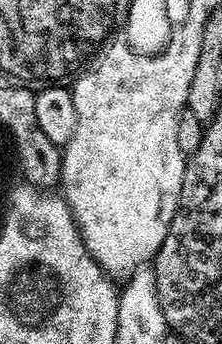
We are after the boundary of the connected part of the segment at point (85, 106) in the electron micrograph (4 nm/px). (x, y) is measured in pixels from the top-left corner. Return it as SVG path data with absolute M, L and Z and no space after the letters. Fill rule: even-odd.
M102 48L96 54L96 61L97 70L86 68L71 85L75 125L63 149L59 185L65 188L63 200L73 213L73 222L77 224L89 256L103 274L113 279L128 279L156 257L177 213L187 160L186 154L181 154L181 141L177 138L177 112L186 108L181 102L181 93L187 93L185 85L191 87L191 78L189 69L185 69L185 81L169 77L165 85L153 85L153 81L149 81L149 85L133 85L129 93L121 93L121 85L113 89L113 53ZM161 89L165 89L165 93L173 89L173 93L169 93L169 97L157 97ZM95 99L112 100L113 106L99 107Z

